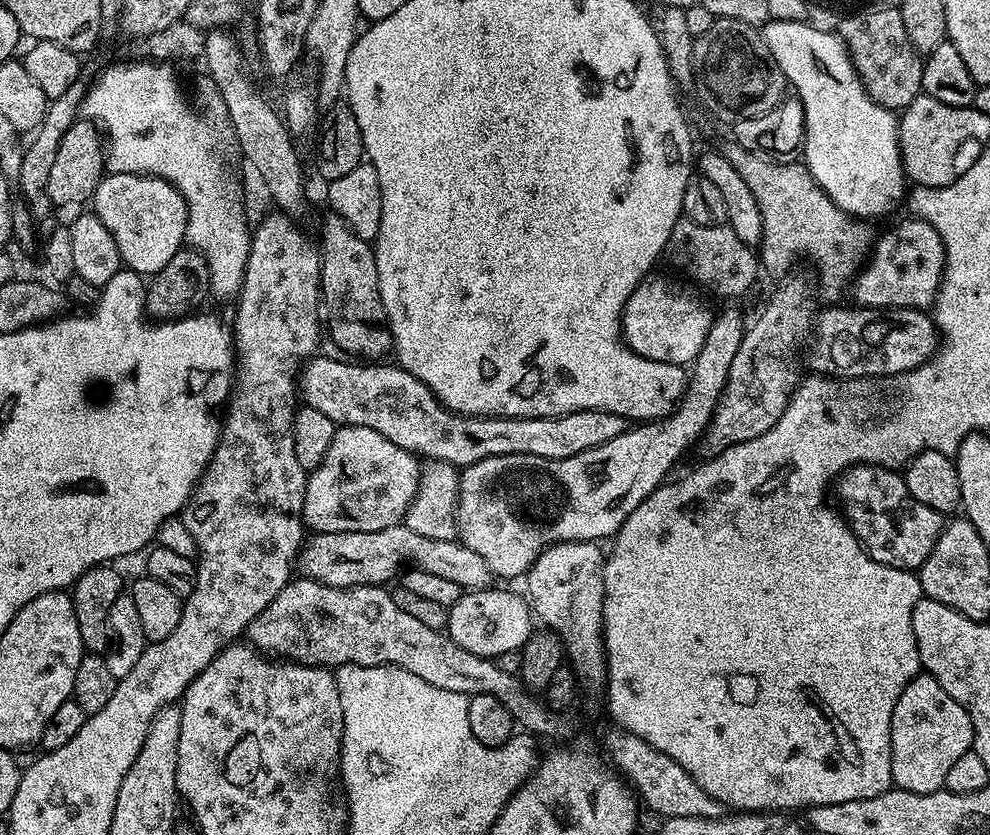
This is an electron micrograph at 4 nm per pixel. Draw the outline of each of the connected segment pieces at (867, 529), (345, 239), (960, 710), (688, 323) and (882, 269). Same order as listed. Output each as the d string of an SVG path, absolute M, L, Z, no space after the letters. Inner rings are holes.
M857 464L843 473L838 483L843 519L868 557L891 568L919 570L926 558L930 558L930 550L934 550L942 534L945 517L914 499L903 475L890 468L879 468L877 464Z
M328 214L320 224L320 242L318 240L318 255L320 258L320 295L322 297L322 312L326 317L326 332L332 335L332 340L344 352L349 352L349 357L363 358L368 362L380 362L384 356L393 351L392 334L388 330L382 294L378 286L378 266L376 253L369 241L358 238L354 230L350 230L348 223L341 216Z
M918 674L902 690L898 706L894 706L894 718L890 726L890 750L893 785L899 791L913 792L921 796L944 788L946 774L972 748L972 723L970 714L933 676Z
M645 279L633 290L622 317L622 336L629 348L648 360L663 360L669 365L687 365L695 361L708 333L708 324L696 300L668 296L672 288L664 280Z
M919 218L907 219L902 221L897 228L882 233L880 241L877 244L875 241L874 247L867 253L866 259L859 269L860 277L858 277L858 272L850 288L850 292L856 295L855 303L857 305L873 310L895 310L898 308L928 310L933 307L936 291L941 288L940 279L944 277L942 238L938 238L938 230L934 230L934 226L930 226L930 222Z

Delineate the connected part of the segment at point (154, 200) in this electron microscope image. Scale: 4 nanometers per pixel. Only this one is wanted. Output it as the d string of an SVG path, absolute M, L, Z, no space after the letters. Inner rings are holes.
M114 172L105 175L92 193L90 208L102 222L102 226L110 230L110 238L114 238L118 246L123 267L137 274L154 274L162 270L162 266L166 266L166 262L170 262L170 258L174 258L174 254L179 252L185 243L184 235L188 221L186 202L175 186L156 176L142 176L134 172Z

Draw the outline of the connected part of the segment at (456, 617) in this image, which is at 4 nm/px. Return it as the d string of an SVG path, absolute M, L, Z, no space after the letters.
M468 590L459 602L447 609L446 635L470 654L495 658L507 652L519 652L534 631L534 616L523 595L493 590Z

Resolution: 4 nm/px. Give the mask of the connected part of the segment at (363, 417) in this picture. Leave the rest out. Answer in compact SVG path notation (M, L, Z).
M313 355L298 376L298 388L307 407L326 414L326 418L338 426L370 426L370 430L378 430L382 438L394 442L399 448L405 448L420 458L441 460L457 470L483 459L510 454L565 460L618 438L630 427L624 417L602 410L578 410L554 418L462 416L445 408L417 376L395 363L382 362L377 366L365 366L360 362L343 364L332 356L320 355Z

